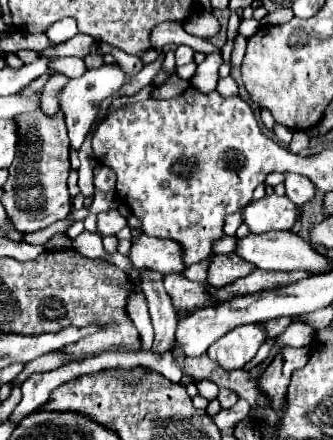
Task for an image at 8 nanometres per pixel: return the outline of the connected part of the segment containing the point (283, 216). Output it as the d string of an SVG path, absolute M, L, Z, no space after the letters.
M264 196L244 208L244 224L250 232L262 234L270 230L292 230L300 212L288 196Z

